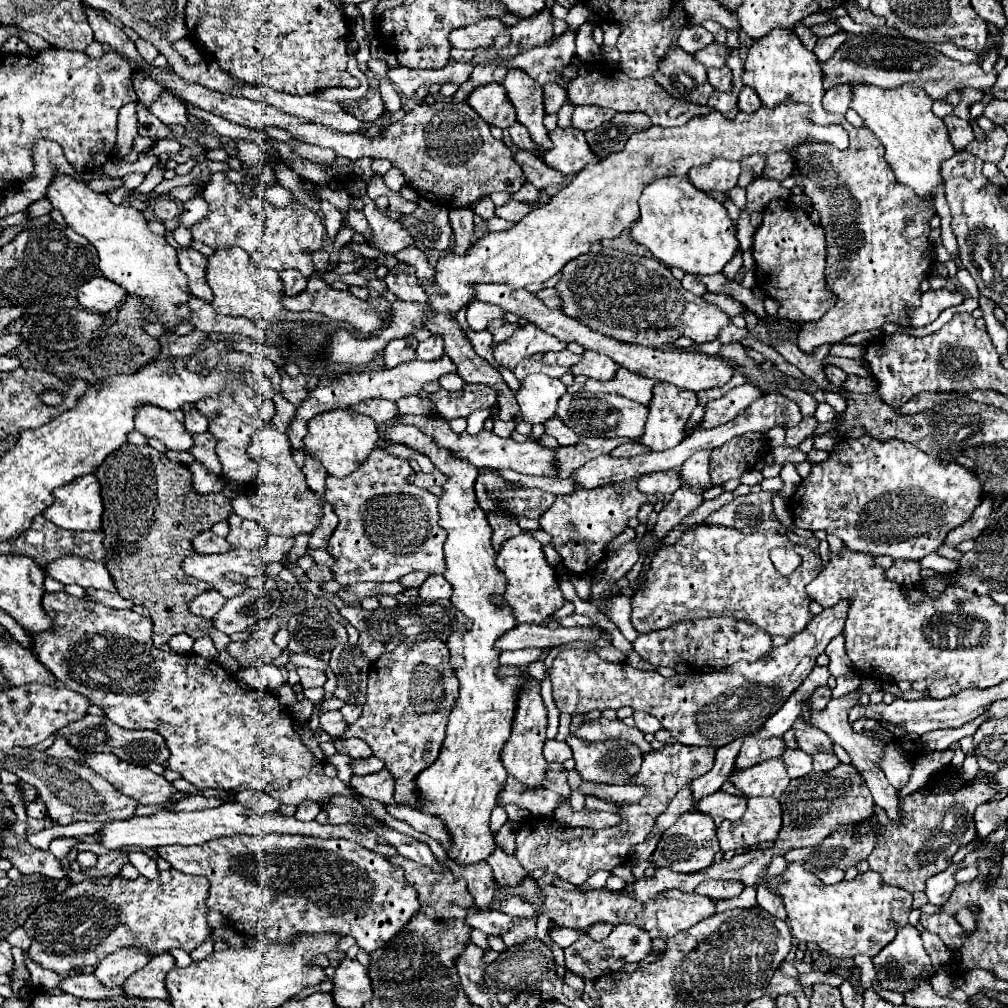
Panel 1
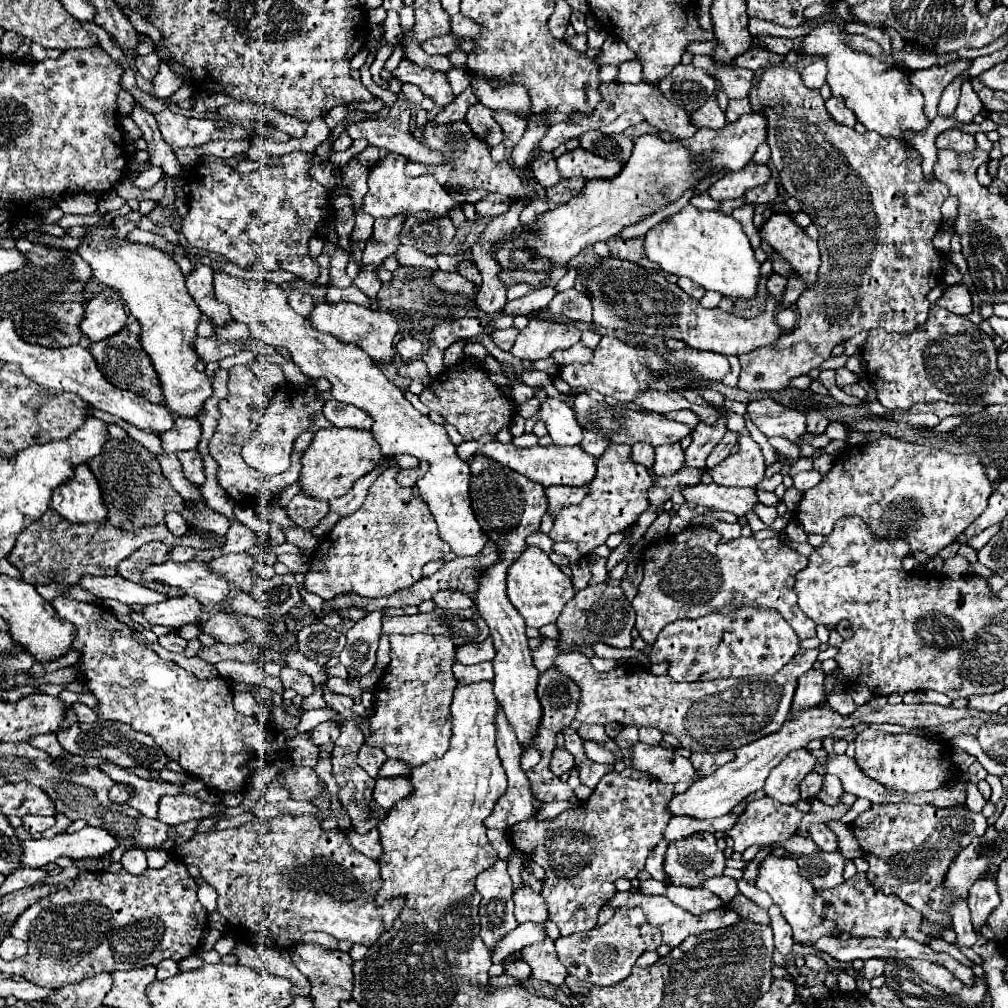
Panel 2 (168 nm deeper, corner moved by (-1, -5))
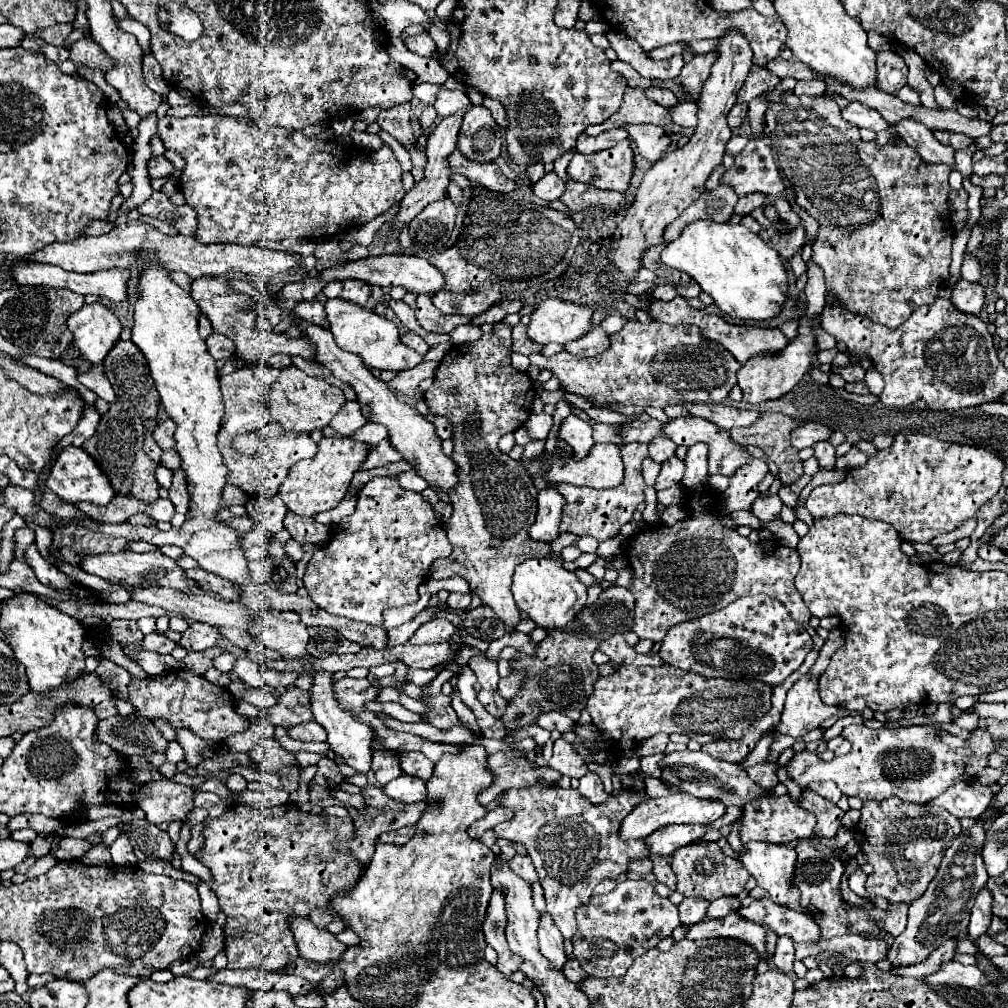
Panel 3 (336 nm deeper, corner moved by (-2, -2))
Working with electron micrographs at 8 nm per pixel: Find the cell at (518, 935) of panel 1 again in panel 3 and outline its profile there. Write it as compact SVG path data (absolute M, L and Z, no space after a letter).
M570 960L570 962L566 964L564 976L566 976L570 982L574 982L574 984L580 984L584 978L588 978L588 974L582 970L582 966L580 966L576 960Z

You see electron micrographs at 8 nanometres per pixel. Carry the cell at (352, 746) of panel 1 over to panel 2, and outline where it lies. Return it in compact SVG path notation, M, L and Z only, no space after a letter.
M363 745L359 749L359 755L357 755L357 765L363 767L369 775L373 775L377 779L377 773L381 769L381 765L385 763L385 753L381 753L377 747L369 747L369 745Z

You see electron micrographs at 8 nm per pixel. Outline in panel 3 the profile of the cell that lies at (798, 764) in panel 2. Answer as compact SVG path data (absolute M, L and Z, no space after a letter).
M850 724L844 738L852 742L852 750L846 756L834 756L830 762L806 750L796 752L786 766L790 778L802 788L810 782L832 780L844 796L856 796L860 800L880 802L898 796L912 804L928 804L956 782L976 778L988 766L988 754L994 752L992 736L980 726L970 732L968 740L962 740L936 726L872 730L862 724Z

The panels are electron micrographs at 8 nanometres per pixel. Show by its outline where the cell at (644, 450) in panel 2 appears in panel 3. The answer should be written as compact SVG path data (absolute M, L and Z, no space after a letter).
M658 436L658 438L654 438L654 442L650 442L650 458L654 462L664 462L664 460L676 456L676 448L678 446L670 438Z

